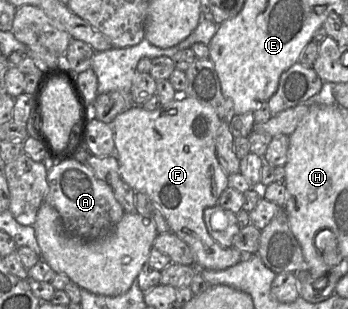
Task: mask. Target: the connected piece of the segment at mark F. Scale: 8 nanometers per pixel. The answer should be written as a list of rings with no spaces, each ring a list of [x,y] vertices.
[[[176,92],[176,99],[154,111],[133,105],[110,123],[121,179],[135,192],[144,193],[153,201],[167,221],[170,231],[190,248],[195,260],[194,265],[199,271],[223,270],[254,255],[243,253],[233,246],[219,245],[209,234],[204,222],[204,210],[215,206],[222,192],[228,188],[228,175],[216,157],[216,136],[221,124],[222,120],[212,107],[187,97],[184,92]]]

